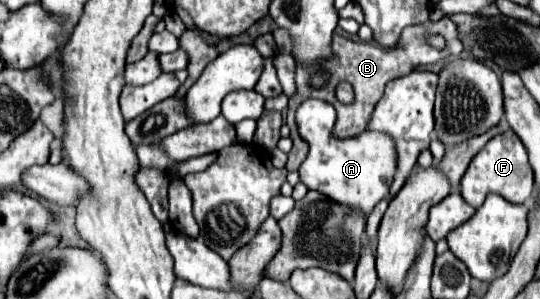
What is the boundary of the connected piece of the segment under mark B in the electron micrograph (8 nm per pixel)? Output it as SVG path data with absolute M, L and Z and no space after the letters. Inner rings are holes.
M442 18L440 22L426 22L426 24L418 24L418 26L410 26L406 30L402 30L402 42L398 42L394 48L384 50L382 46L374 46L374 44L366 44L366 42L354 42L350 38L342 38L342 36L334 36L332 40L332 58L322 62L330 72L332 78L328 80L328 86L322 90L312 90L308 86L308 76L306 74L306 64L296 60L296 94L290 98L290 102L302 102L304 98L322 98L328 104L332 104L336 108L336 124L334 124L334 136L336 138L350 138L350 136L358 136L368 120L370 120L370 112L374 110L374 104L378 104L378 100L384 94L384 88L390 80L396 80L400 76L410 74L412 70L416 70L418 66L426 66L426 64L434 64L438 60L444 60L446 56L460 56L462 54L462 42L458 38L458 28L450 18ZM432 34L440 34L444 36L444 50L438 50L434 46L428 44L428 38ZM338 82L348 82L354 88L354 102L352 104L342 104L336 100L336 86Z

